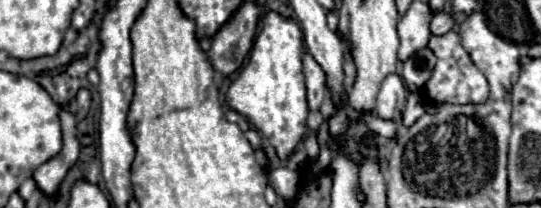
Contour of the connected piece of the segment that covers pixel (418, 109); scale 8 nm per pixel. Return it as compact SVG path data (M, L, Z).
M410 92L408 104L406 104L404 112L402 112L402 124L404 126L412 126L424 112L426 112L426 108L424 108L424 102L418 96L418 92Z

